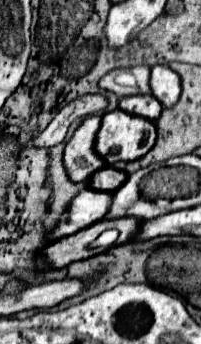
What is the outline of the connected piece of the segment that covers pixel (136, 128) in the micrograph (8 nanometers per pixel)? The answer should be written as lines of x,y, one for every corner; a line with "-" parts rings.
116,109
102,117
94,149
108,165
114,165
116,161
140,159
154,147
154,141
156,127
152,121

